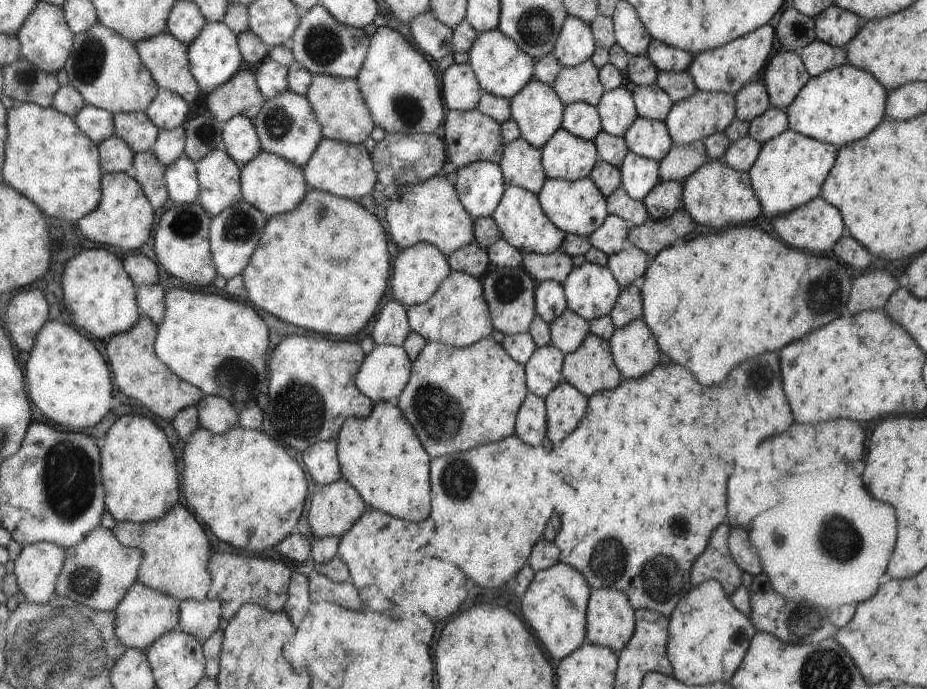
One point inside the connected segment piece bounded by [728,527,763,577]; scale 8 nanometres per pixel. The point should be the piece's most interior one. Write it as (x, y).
(743, 552)

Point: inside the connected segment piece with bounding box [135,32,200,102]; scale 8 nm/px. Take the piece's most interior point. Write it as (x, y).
(165, 58)

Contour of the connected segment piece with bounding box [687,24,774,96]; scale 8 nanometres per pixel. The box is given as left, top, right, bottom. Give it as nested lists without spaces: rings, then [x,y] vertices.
[[[765,24],[730,43],[693,55],[692,64],[688,66],[687,72],[694,80],[697,90],[724,92],[735,96],[742,88],[756,82],[760,72],[767,67],[772,46],[774,46],[774,26]]]

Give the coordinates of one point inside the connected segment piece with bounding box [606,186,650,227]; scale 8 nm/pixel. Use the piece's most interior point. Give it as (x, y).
(635, 212)

